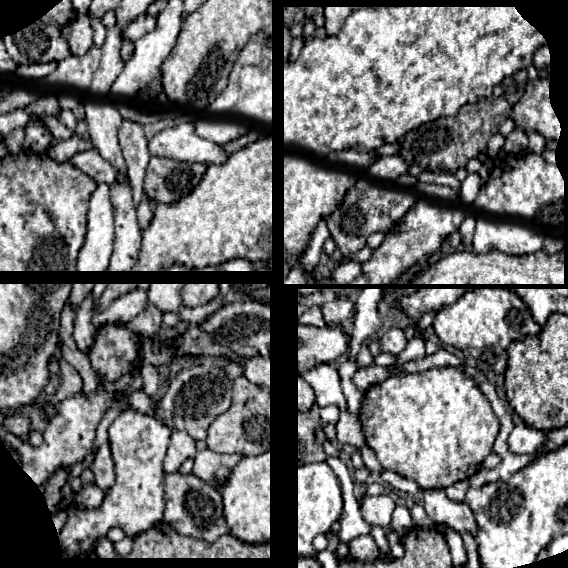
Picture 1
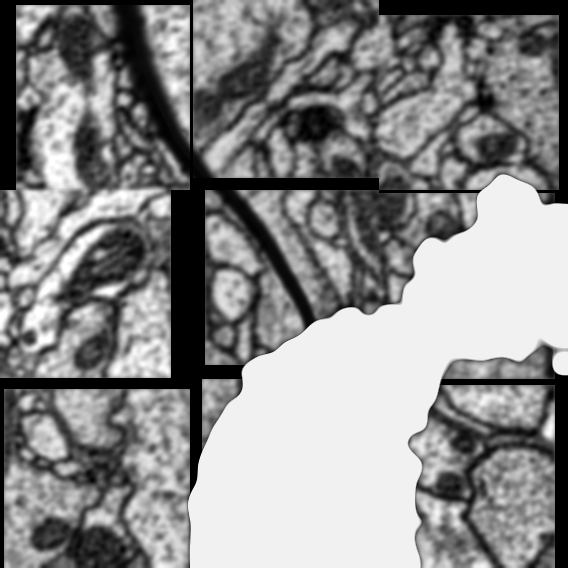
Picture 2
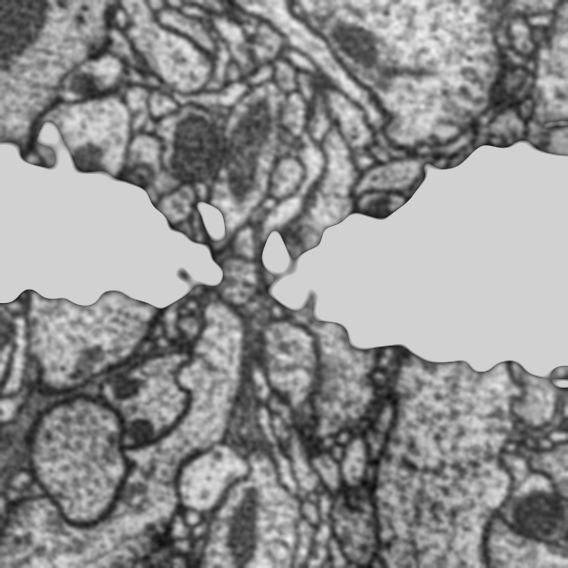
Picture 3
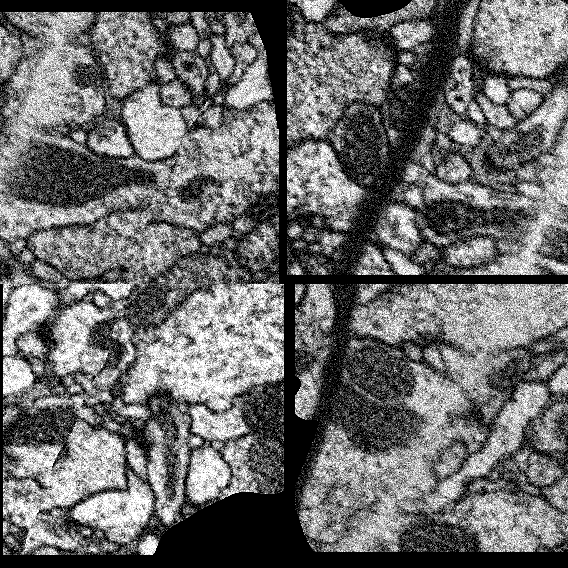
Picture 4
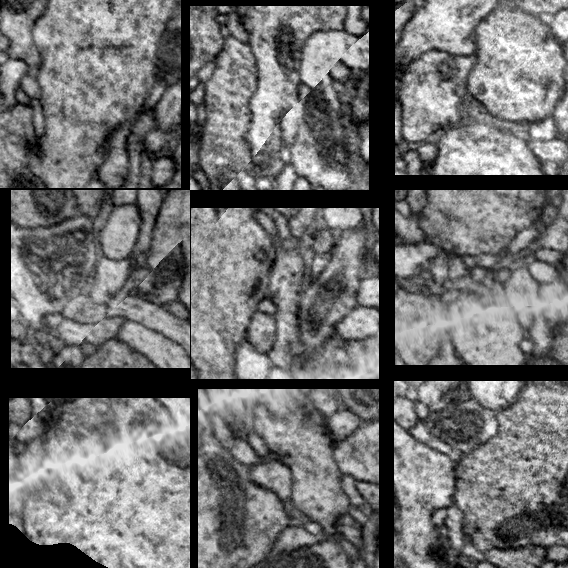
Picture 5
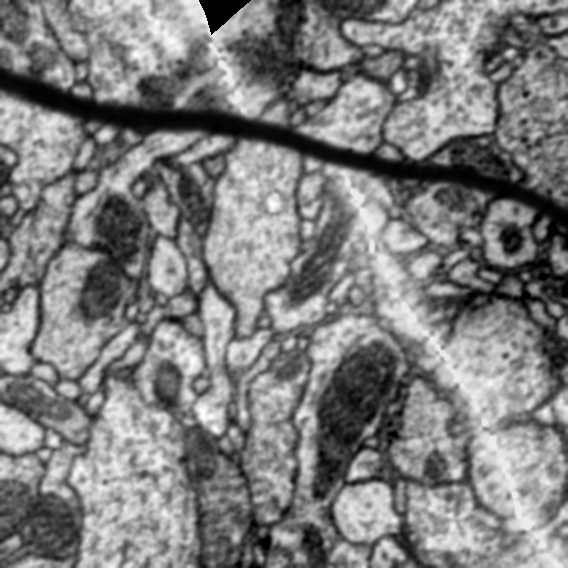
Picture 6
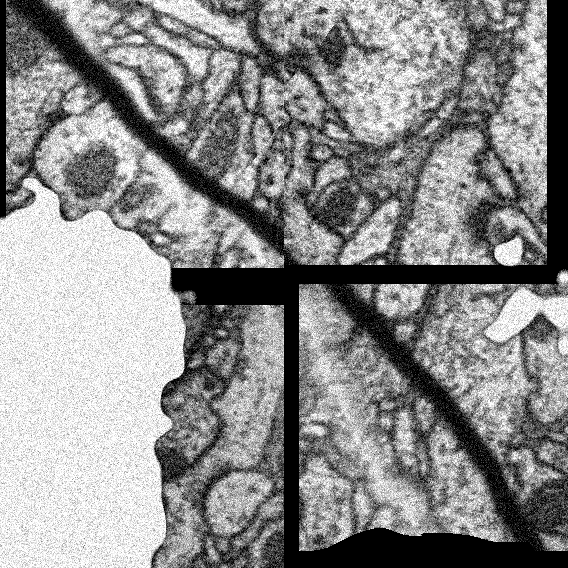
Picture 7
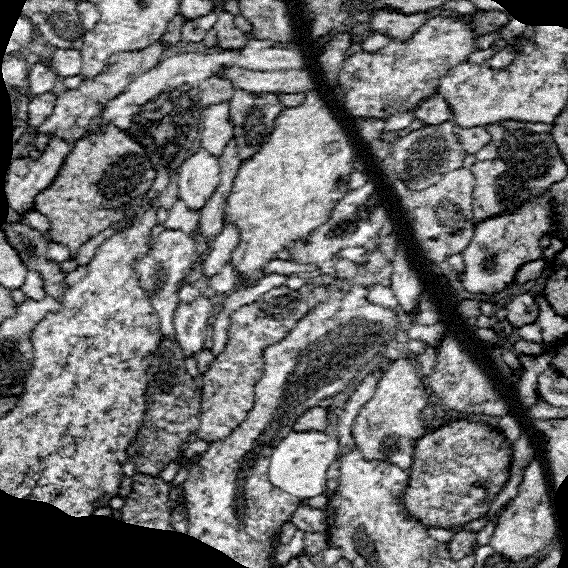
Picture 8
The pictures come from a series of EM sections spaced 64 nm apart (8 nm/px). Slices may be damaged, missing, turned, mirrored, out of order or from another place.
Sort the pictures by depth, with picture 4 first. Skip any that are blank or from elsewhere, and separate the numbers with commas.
4, 6, 8, 5, 1, 2, 3, 7

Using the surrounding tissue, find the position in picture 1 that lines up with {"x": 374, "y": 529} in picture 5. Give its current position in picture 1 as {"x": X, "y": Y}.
{"x": 75, "y": 490}

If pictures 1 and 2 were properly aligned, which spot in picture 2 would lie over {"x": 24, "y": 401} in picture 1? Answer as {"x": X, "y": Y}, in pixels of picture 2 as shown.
{"x": 317, "y": 22}

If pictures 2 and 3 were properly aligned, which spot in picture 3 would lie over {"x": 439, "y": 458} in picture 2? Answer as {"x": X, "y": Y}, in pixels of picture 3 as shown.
{"x": 151, "y": 404}

